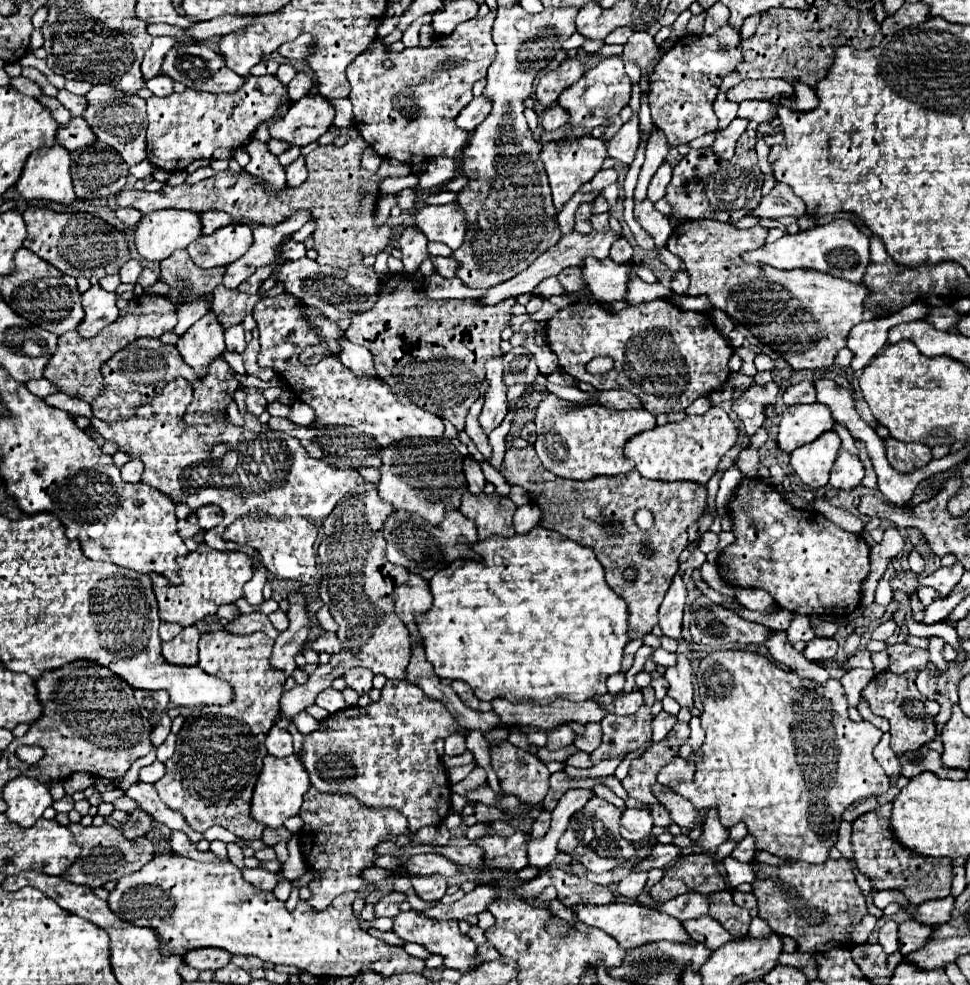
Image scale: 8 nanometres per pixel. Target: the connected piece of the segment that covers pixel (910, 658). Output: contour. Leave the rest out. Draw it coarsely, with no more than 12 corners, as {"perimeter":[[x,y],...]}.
{"perimeter":[[890,645],[890,671],[906,673],[928,665],[928,651]]}

